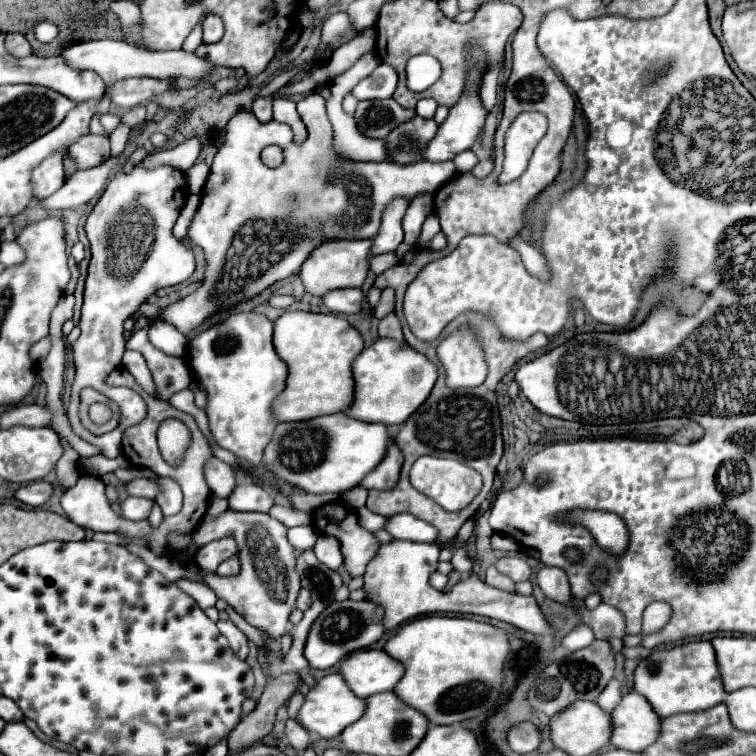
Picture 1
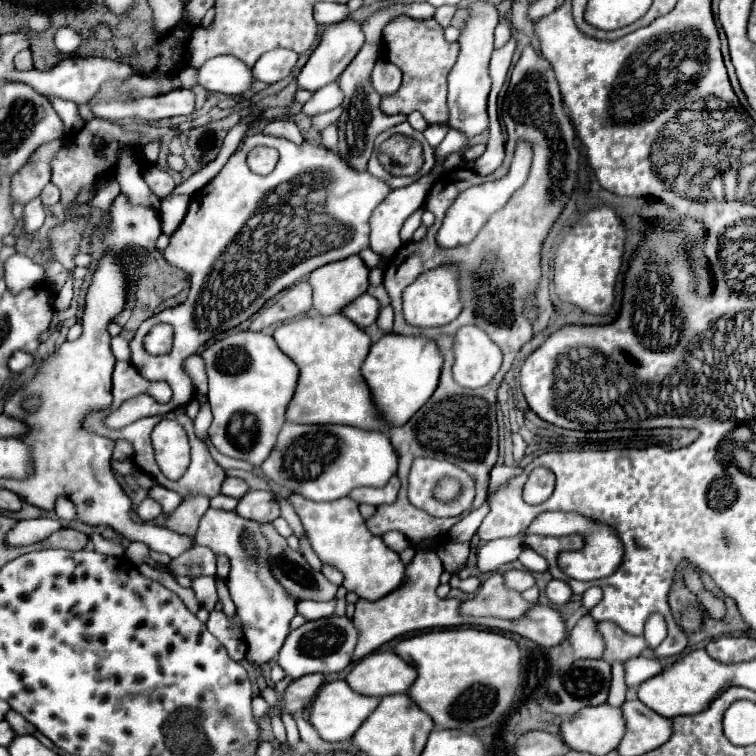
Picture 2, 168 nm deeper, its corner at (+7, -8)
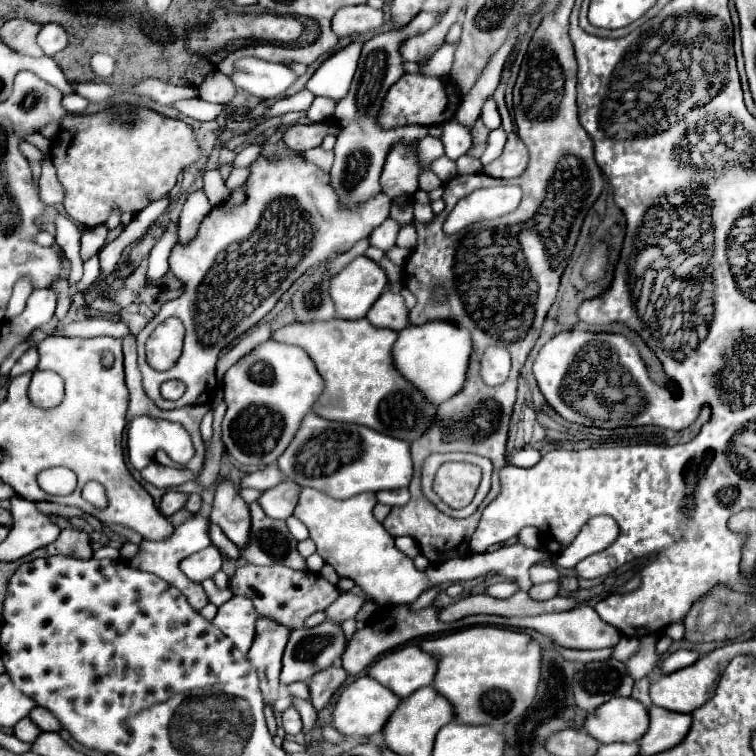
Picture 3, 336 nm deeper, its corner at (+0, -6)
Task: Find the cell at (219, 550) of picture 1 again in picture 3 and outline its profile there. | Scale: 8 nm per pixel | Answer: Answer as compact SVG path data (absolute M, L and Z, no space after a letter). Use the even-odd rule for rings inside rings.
M211 544L207 548L187 556L179 566L187 574L187 578L191 578L193 582L203 582L207 578L213 578L221 570L221 562L223 562L223 556L221 556L219 548Z

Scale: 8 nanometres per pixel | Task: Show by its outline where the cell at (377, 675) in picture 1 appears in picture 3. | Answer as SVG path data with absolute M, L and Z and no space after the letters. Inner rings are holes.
M415 644L383 654L369 668L369 676L393 690L393 694L399 694L399 698L407 698L415 690L433 684L435 672L437 660Z

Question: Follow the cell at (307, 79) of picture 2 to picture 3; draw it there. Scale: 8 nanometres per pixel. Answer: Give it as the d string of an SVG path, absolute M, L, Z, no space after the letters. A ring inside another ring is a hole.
M353 42L347 48L329 56L313 74L313 78L307 82L307 90L311 90L315 96L341 100L351 86L359 54L361 54L361 44Z

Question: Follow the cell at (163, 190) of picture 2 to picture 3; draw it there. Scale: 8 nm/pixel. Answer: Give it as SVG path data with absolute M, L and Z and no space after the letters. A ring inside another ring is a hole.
M115 104L97 114L69 114L61 122L61 132L51 148L57 178L65 190L65 212L85 228L105 224L113 208L119 208L121 212L131 212L131 208L143 210L147 204L163 198L177 184L177 176L195 164L199 156L201 148L189 124L133 104Z

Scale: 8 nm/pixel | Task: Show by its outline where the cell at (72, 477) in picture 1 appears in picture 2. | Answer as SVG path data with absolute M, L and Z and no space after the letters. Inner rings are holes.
M64 496L56 498L56 508L54 508L54 512L56 512L56 516L58 516L60 520L64 520L64 522L72 522L72 520L76 518L76 508L74 508L74 504L68 502L68 498L64 498Z

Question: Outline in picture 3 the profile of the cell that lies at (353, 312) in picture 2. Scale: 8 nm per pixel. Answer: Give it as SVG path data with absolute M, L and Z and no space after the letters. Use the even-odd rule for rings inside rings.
M385 290L385 292L381 294L381 298L375 302L375 306L369 310L367 320L369 320L373 326L391 328L391 330L399 332L399 330L403 330L403 328L409 326L407 314L409 314L409 310L405 308L403 296Z

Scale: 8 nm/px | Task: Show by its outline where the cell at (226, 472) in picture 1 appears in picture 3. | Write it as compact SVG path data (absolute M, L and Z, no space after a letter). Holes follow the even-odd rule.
M275 464L265 466L265 468L261 468L261 470L253 472L253 474L247 474L241 480L243 488L257 488L257 490L269 490L269 488L277 486L279 482L283 482L283 474Z

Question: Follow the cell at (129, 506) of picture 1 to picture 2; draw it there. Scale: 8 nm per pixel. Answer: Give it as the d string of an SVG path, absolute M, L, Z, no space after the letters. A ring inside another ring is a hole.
M146 498L146 500L136 508L138 518L140 518L140 520L144 520L144 522L154 520L156 516L160 516L160 512L162 512L160 504L158 504L158 502L154 502L154 500L150 500L150 498Z

